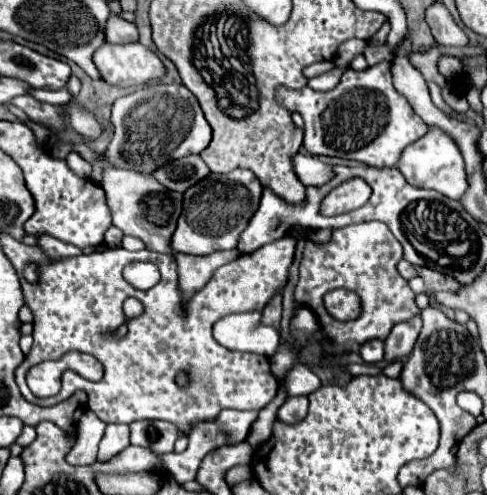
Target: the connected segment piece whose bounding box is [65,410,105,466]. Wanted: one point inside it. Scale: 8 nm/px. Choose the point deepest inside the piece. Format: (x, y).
(90, 429)

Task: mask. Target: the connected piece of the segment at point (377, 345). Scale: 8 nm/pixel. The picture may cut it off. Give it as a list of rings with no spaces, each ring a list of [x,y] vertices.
[[[373,338],[373,340],[365,342],[365,344],[361,344],[359,354],[361,354],[361,358],[363,358],[365,362],[369,362],[369,364],[377,364],[377,362],[383,360],[383,346],[385,346],[383,340]]]

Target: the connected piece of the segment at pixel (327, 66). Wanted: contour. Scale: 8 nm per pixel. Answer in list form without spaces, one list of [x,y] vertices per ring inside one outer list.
[[[322,61],[315,64],[312,64],[310,66],[307,66],[303,69],[303,75],[307,78],[313,78],[315,76],[318,76],[324,72],[327,72],[331,70],[334,67],[334,64],[332,61]]]

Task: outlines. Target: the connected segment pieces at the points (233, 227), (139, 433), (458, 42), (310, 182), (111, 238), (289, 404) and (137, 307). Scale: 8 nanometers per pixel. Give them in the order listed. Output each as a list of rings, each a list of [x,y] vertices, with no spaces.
[[[233,170],[227,174],[209,174],[203,182],[187,188],[183,194],[185,208],[177,220],[171,246],[177,252],[205,256],[217,250],[233,250],[239,234],[259,206],[263,186],[251,170]]]
[[[135,420],[129,428],[131,428],[131,444],[149,448],[157,454],[171,452],[177,440],[175,426],[161,420]]]
[[[435,2],[427,10],[427,24],[431,28],[431,34],[439,46],[455,46],[455,48],[465,48],[469,44],[467,36],[463,30],[453,22],[451,14],[447,8],[439,2]]]
[[[297,152],[293,158],[293,168],[295,168],[295,174],[297,178],[305,184],[305,186],[321,186],[325,184],[327,180],[331,180],[333,172],[327,164],[323,164],[319,158],[315,156],[309,156],[309,154],[301,154]]]
[[[111,226],[111,228],[105,232],[105,244],[107,244],[109,248],[121,246],[121,238],[123,238],[123,232],[119,232],[119,228],[115,228],[115,226]]]
[[[297,396],[297,398],[285,400],[285,404],[277,410],[277,416],[287,424],[295,424],[307,416],[307,408],[309,408],[307,396]]]
[[[128,298],[123,304],[123,310],[127,318],[134,318],[143,313],[143,305],[136,298]]]

